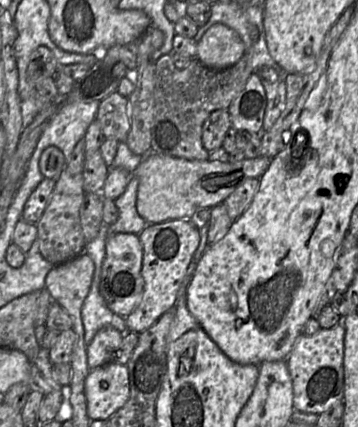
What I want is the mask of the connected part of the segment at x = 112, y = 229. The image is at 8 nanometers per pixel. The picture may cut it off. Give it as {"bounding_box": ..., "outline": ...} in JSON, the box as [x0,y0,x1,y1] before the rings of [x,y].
{"bounding_box":[108,175,151,235],"outline":[[[133,175],[125,192],[114,200],[119,210],[119,217],[114,224],[108,226],[109,233],[132,233],[139,235],[144,228],[151,225],[137,212],[138,184],[137,177]]]}

